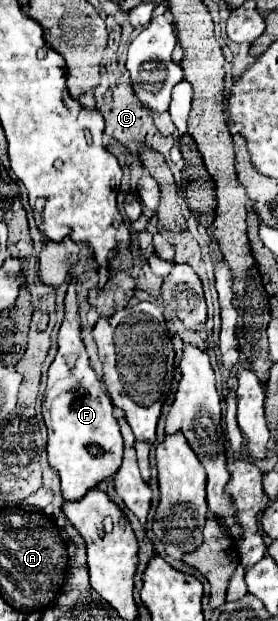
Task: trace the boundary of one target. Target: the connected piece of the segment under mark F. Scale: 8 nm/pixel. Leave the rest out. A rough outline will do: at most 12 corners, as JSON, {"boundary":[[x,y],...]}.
{"boundary":[[74,284],[42,416],[76,500],[110,480],[123,438],[80,338]]}

